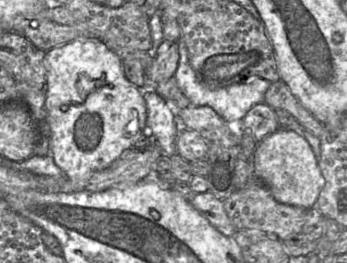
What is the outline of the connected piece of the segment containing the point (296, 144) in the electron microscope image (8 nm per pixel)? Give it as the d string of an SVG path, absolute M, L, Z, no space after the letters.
M279 127L263 139L255 147L252 166L254 176L268 188L277 202L303 209L315 207L324 179L312 148L296 131Z

